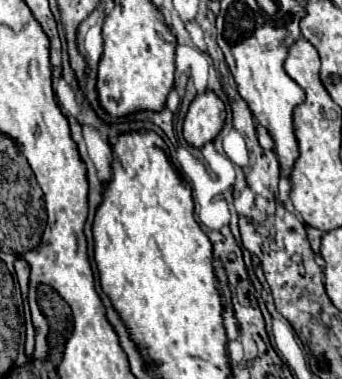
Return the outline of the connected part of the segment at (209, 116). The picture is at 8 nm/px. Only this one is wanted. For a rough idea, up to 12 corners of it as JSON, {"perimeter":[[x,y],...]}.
{"perimeter":[[214,91],[194,97],[184,119],[184,137],[202,147],[226,119]]}

